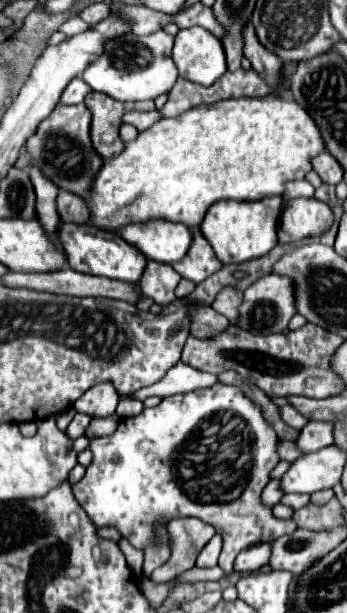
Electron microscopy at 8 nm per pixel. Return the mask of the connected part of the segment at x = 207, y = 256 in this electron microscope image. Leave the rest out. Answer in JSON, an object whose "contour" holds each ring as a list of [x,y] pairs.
{"contour":[[[193,230],[193,244],[189,248],[191,250],[177,264],[171,264],[183,278],[199,284],[221,268],[221,262],[215,256],[211,244],[201,236],[199,230]]]}

